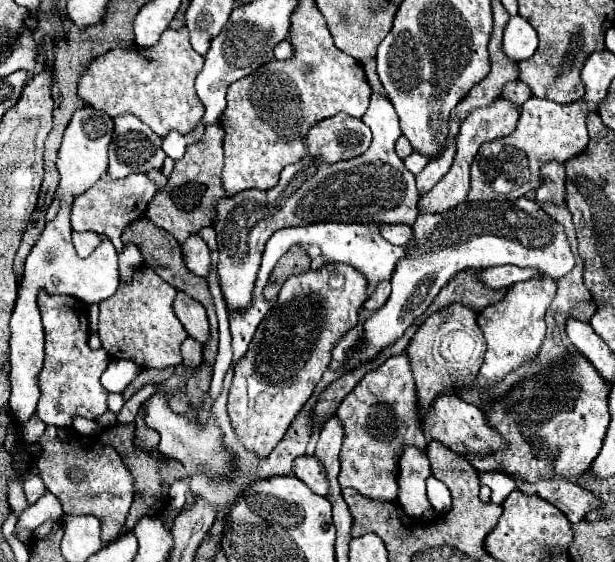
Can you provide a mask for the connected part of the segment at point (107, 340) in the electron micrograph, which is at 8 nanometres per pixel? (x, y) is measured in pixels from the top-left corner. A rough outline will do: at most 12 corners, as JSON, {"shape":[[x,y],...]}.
{"shape":[[152,269],[100,301],[114,359],[166,369],[188,335]]}

